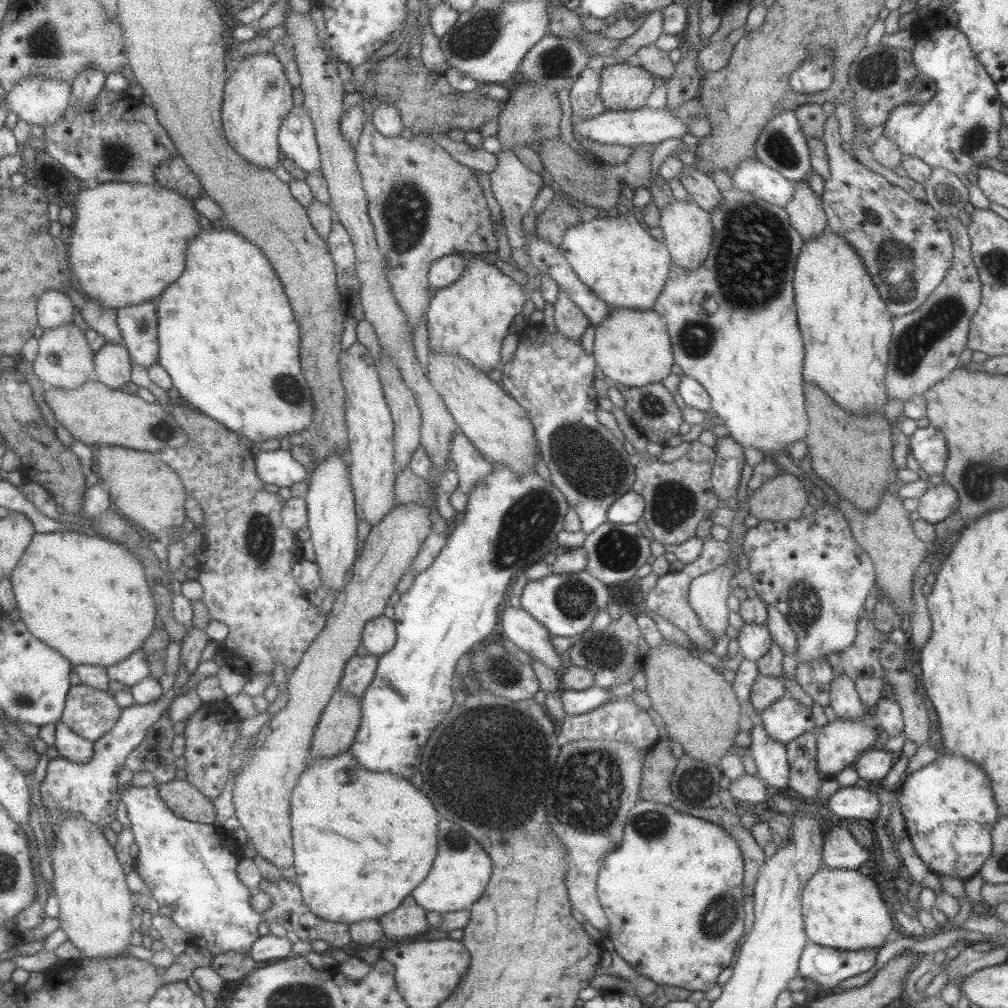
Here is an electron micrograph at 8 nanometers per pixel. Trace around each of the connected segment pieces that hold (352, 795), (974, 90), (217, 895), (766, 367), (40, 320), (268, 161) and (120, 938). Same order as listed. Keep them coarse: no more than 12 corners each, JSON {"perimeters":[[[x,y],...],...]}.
{"perimeters":[[[347,750],[293,787],[315,916],[395,910],[437,854],[433,804]],[[948,25],[910,48],[935,81],[889,111],[905,156],[966,176],[998,158],[1002,102]],[[120,790],[134,870],[188,946],[247,954],[263,918],[218,825]],[[721,191],[652,308],[743,449],[810,428],[784,207]],[[48,290],[36,304],[43,331],[73,323],[66,293]],[[272,53],[226,78],[220,121],[251,166],[280,164],[277,134],[294,107]],[[99,826],[49,852],[58,928],[86,959],[130,944],[130,890]]]}

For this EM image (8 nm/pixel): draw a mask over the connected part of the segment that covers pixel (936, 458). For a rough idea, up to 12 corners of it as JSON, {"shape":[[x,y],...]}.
{"shape":[[917,427],[908,448],[927,475],[944,473],[948,448],[938,427]]}

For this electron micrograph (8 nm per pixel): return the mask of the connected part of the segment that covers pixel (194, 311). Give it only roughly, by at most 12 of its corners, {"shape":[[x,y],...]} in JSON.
{"shape":[[201,230],[155,299],[173,394],[253,444],[312,426],[266,256]]}

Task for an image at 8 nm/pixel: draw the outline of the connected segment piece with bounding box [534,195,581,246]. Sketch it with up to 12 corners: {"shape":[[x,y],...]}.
{"shape":[[555,195],[535,219],[536,237],[555,246],[581,222]]}

